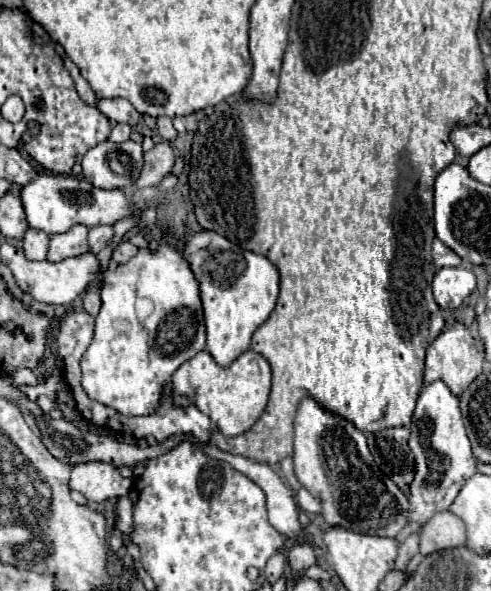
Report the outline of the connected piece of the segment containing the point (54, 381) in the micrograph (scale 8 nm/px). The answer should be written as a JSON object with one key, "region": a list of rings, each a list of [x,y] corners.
{"region":[[[63,375],[49,376],[44,383],[36,386],[20,385],[18,388],[28,395],[28,397],[36,402],[39,395],[51,395],[54,400],[57,393],[66,388],[66,381]]]}

